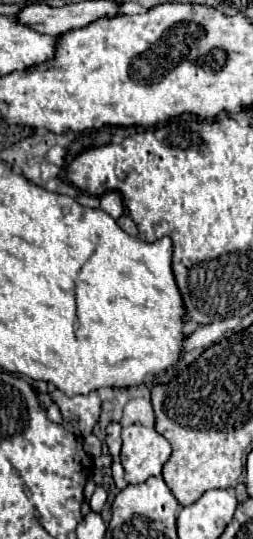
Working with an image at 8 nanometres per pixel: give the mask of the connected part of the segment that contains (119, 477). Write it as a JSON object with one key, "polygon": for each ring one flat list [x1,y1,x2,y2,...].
{"polygon":[[117,459,113,461,111,469,113,469,113,481,115,481,117,489,125,489,125,487,127,487,127,481,125,481,125,471,123,471,123,467,121,467,121,463,119,463]]}

